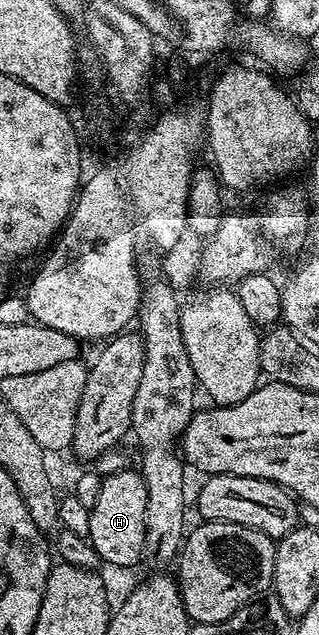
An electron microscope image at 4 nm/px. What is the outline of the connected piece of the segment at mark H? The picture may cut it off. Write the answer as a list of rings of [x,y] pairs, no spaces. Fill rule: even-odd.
[[[126,468],[107,474],[102,477],[99,488],[99,500],[90,509],[91,532],[87,539],[89,545],[95,548],[95,552],[102,563],[110,562],[113,566],[133,566],[137,561],[142,561],[145,553],[145,513],[147,512],[147,484],[143,476],[136,469]]]

